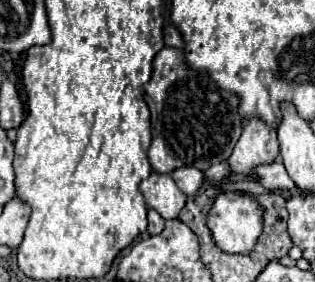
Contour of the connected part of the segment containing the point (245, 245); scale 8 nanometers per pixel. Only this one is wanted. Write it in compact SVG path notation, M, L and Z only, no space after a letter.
M222 193L210 209L208 227L222 251L248 253L262 233L262 209L252 197Z

